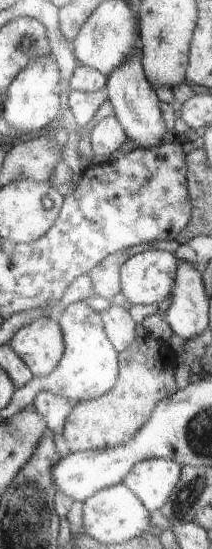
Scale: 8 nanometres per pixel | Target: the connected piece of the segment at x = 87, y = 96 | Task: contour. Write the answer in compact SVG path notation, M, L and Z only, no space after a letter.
M107 89L101 91L72 91L69 95L69 108L74 115L75 124L79 128L87 127L103 103L109 99Z

